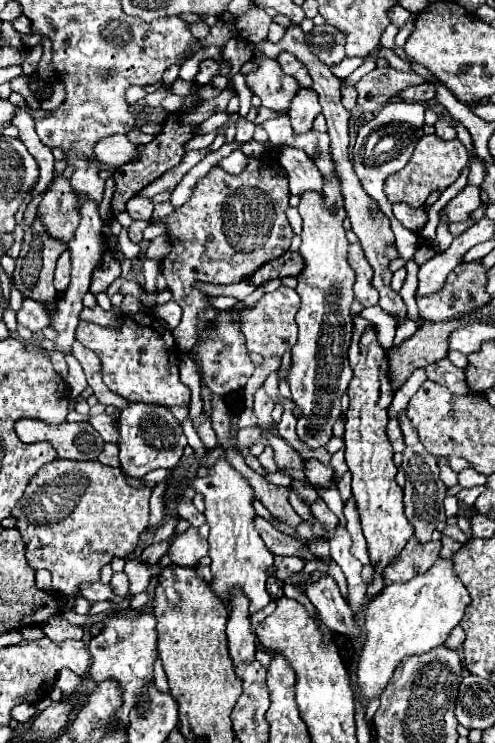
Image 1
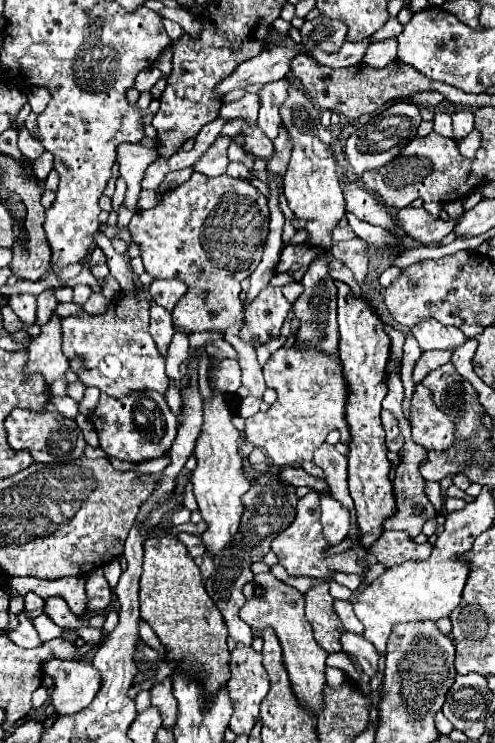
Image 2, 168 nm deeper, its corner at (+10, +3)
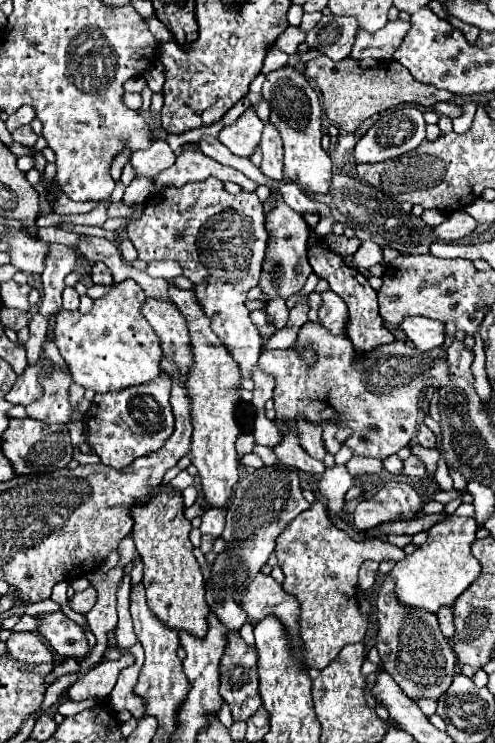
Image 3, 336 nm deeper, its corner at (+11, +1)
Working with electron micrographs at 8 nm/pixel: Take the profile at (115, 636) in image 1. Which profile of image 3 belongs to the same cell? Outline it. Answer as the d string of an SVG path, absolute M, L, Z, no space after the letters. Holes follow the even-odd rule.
M41 613L37 633L51 645L51 649L63 659L85 659L89 653L87 637L79 625L75 625L65 613Z

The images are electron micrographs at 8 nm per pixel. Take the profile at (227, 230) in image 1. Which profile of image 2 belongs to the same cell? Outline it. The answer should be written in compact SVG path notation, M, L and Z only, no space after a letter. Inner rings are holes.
M192 173L192 177L186 183L164 193L156 207L148 211L136 211L128 225L134 243L138 243L142 249L140 257L144 261L146 273L150 273L154 279L178 279L188 285L188 291L172 309L174 329L186 335L196 331L222 331L224 339L238 351L238 363L242 367L242 385L256 399L262 399L266 385L262 377L262 367L256 361L256 349L238 339L238 331L244 323L242 301L238 299L238 295L242 291L240 281L252 275L262 259L262 245L266 243L268 221L268 199L262 197L260 191L254 185L250 185L250 181L234 179L228 175L206 177L202 173Z

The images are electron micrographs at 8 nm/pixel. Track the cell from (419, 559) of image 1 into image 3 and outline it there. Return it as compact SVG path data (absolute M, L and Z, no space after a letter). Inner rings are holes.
M313 501L309 511L297 515L287 529L275 541L275 553L279 567L285 573L283 591L299 601L299 637L303 643L303 659L309 669L325 669L339 651L349 643L363 641L369 625L369 617L359 611L355 599L357 593L357 571L363 561L401 561L405 557L401 547L389 545L381 539L353 541L345 531L339 531L329 523L325 505Z

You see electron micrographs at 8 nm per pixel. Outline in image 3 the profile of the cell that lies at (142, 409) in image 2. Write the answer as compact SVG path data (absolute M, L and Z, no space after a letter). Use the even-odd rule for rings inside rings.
M159 375L155 381L145 385L97 393L91 409L87 411L87 443L93 453L99 455L103 465L123 469L133 463L133 459L159 451L169 435L173 433L173 413L169 405L171 379Z

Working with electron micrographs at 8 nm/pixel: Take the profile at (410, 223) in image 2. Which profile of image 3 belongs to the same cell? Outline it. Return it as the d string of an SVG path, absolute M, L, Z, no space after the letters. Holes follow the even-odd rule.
M463 209L451 213L449 219L445 219L439 227L433 229L433 235L445 243L451 243L451 241L459 241L467 235L471 235L475 229L477 229L477 221Z

